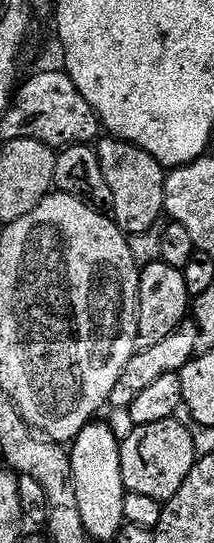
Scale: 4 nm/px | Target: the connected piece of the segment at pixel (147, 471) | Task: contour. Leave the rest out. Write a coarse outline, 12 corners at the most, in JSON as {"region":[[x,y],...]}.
{"region":[[188,424],[135,426],[120,446],[125,489],[161,502],[198,459]]}

